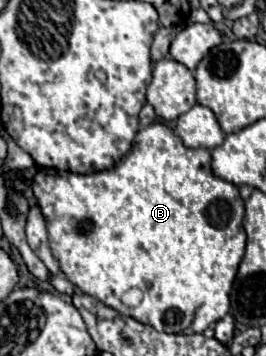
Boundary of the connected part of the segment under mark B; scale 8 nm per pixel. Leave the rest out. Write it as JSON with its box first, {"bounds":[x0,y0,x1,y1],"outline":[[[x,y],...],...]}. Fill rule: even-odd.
{"bounds":[32,122,246,334],"outline":[[[154,122],[152,126],[146,126],[144,130],[138,132],[138,138],[132,146],[132,150],[124,156],[124,160],[120,164],[116,164],[114,168],[102,170],[102,172],[94,172],[94,174],[74,174],[74,172],[58,172],[52,168],[40,168],[38,174],[34,176],[34,184],[32,184],[34,196],[38,200],[38,206],[44,214],[46,220],[46,228],[48,228],[48,240],[50,240],[50,250],[52,256],[58,260],[60,264],[60,272],[64,272],[64,276],[84,294],[104,302],[106,306],[114,308],[120,314],[128,314],[132,318],[136,318],[142,324],[148,324],[156,330],[162,332],[184,332],[184,334],[194,334],[194,332],[204,332],[210,324],[218,322],[220,318],[226,316],[228,308],[230,308],[230,288],[238,270],[238,264],[244,256],[244,246],[246,246],[246,232],[242,226],[242,218],[244,218],[244,200],[238,194],[238,188],[222,178],[216,178],[210,170],[210,152],[204,148],[186,148],[180,140],[180,136],[176,136],[168,126],[164,126],[162,122]],[[132,288],[138,288],[144,292],[140,304],[136,308],[126,308],[122,304],[123,295]]]}

